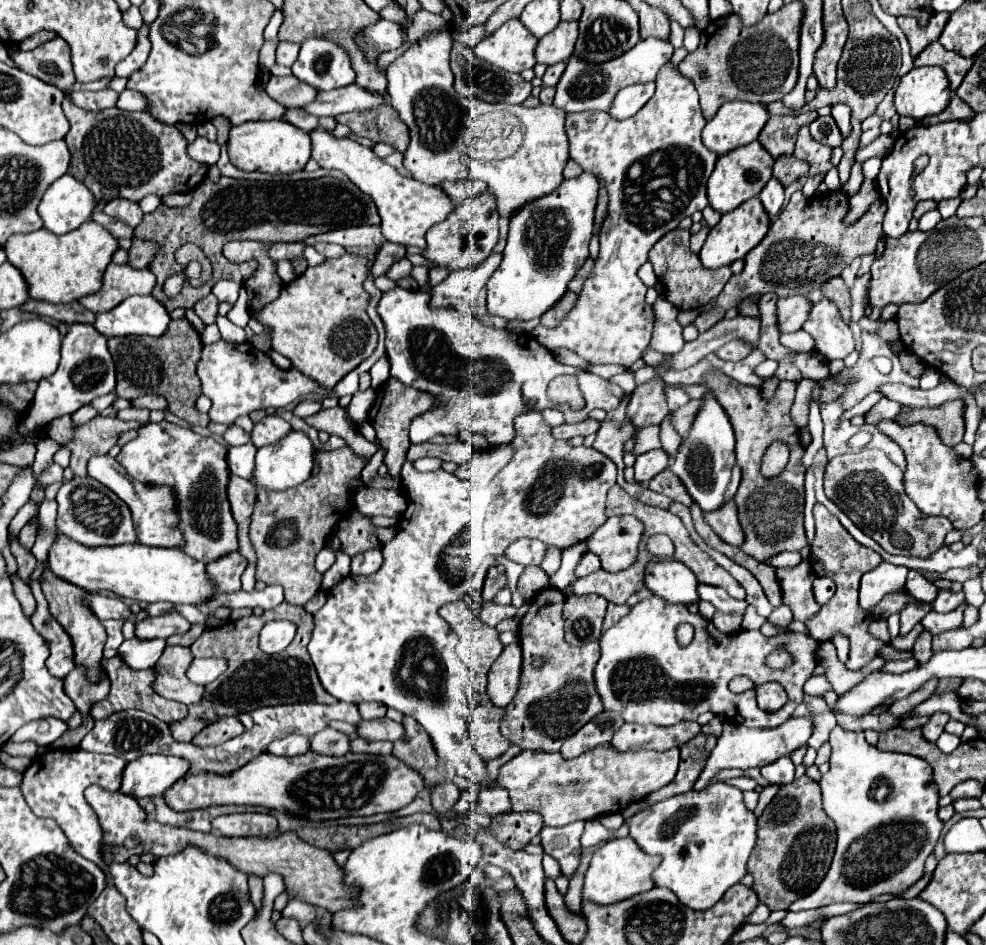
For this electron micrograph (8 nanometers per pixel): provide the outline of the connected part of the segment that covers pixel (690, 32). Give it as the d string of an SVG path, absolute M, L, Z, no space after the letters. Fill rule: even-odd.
M694 28L685 29L683 46L688 52L693 52L697 49L700 42L700 32Z

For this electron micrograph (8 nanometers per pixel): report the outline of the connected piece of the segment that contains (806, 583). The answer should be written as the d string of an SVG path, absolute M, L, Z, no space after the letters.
M801 560L793 568L777 568L775 576L781 586L781 598L791 608L795 620L805 622L819 610L819 604L813 598L815 572L809 560Z

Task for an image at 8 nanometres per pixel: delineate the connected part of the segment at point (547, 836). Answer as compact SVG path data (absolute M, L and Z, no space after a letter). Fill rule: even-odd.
M577 820L567 826L555 826L555 828L545 826L539 832L545 854L553 856L559 862L561 874L567 878L573 878L579 866L579 856L581 856L579 838L583 834L583 826L585 822Z

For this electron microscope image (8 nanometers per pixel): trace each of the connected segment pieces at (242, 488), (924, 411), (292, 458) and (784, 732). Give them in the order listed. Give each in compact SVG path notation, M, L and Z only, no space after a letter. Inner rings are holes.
M229 474L227 498L231 502L233 518L239 526L239 552L249 562L255 562L255 552L253 552L253 546L251 546L251 540L249 540L249 524L251 524L255 498L257 498L257 488L249 480L243 480L235 474Z
M953 400L953 402L945 402L937 408L911 408L911 406L903 406L901 414L893 418L897 424L901 426L909 426L909 424L929 424L933 426L943 444L953 448L955 444L959 444L963 440L963 432L965 432L965 424L963 424L963 402L961 400Z
M291 430L281 438L281 442L263 446L257 450L257 468L255 468L255 484L265 486L269 490L287 490L301 482L305 482L311 476L313 468L313 444L309 436L301 430Z
M789 718L787 722L783 722L777 728L747 728L747 726L731 724L729 720L725 720L723 734L719 736L717 746L711 750L707 764L705 764L699 780L695 782L693 790L703 790L705 786L709 786L713 782L713 776L725 768L741 768L741 770L761 768L761 766L767 766L767 764L779 760L781 756L789 756L799 746L805 746L811 730L813 730L813 724L809 718Z

